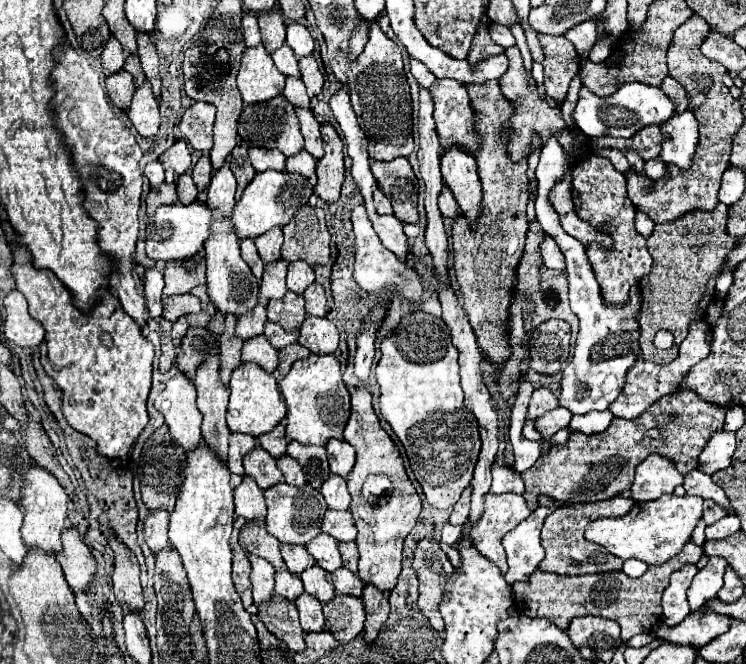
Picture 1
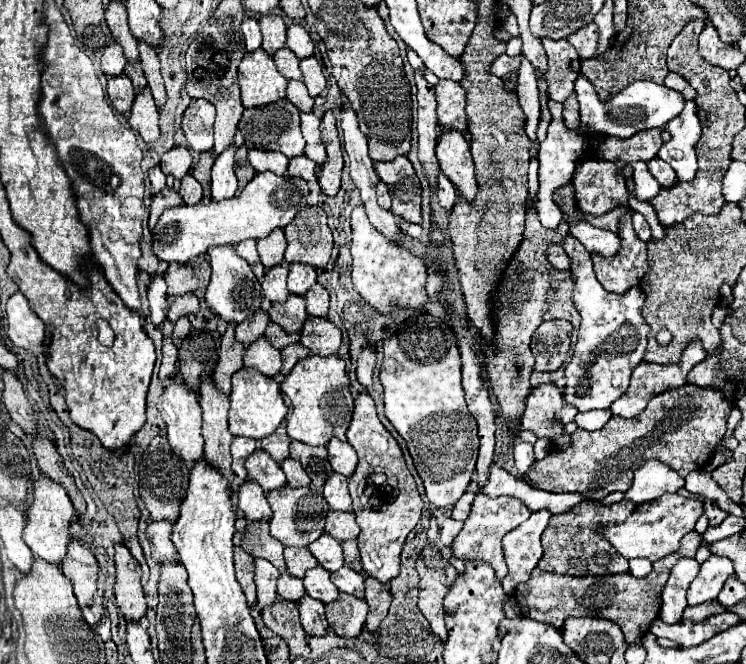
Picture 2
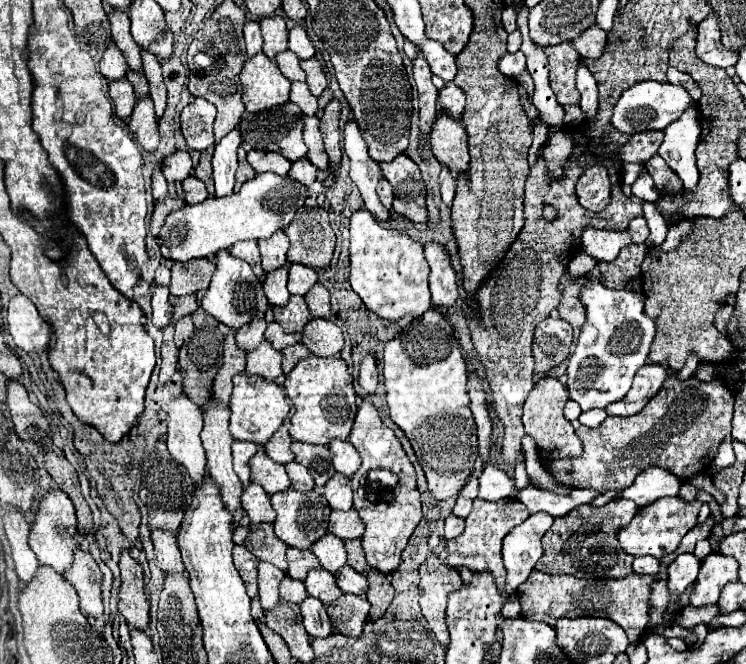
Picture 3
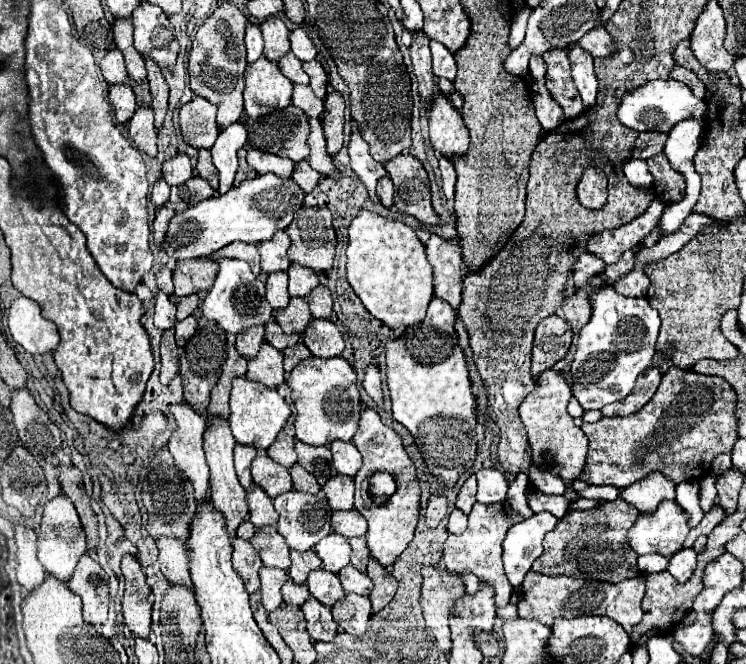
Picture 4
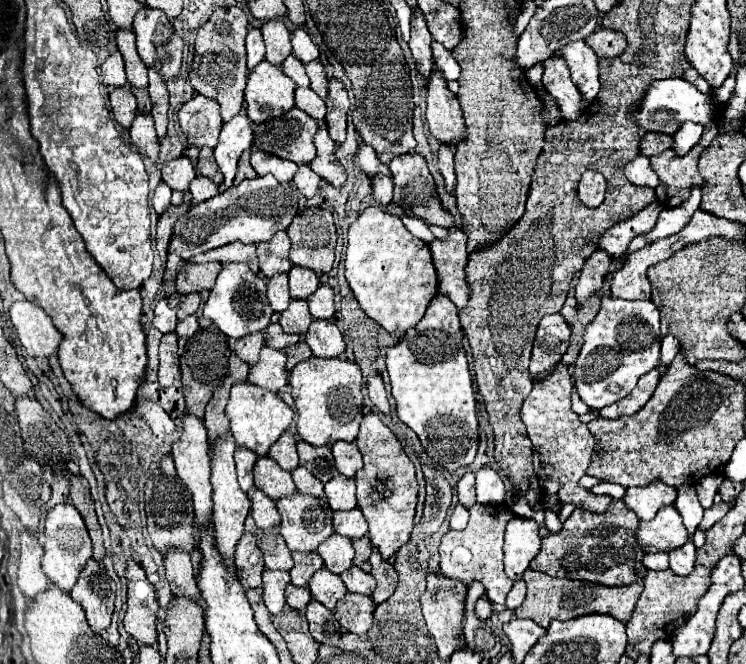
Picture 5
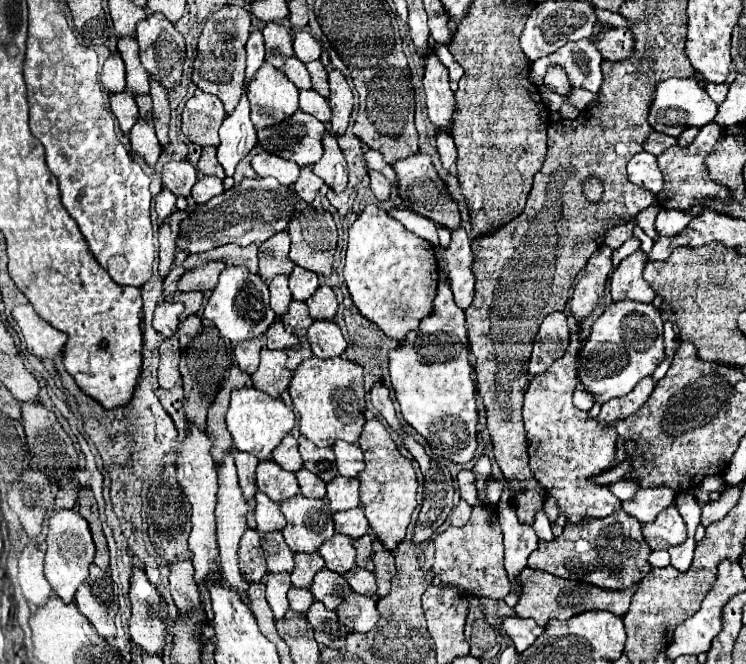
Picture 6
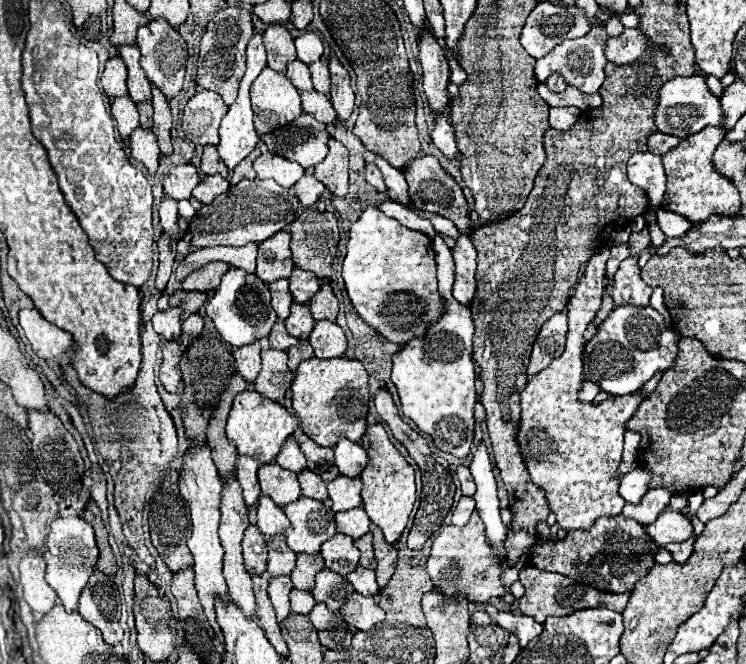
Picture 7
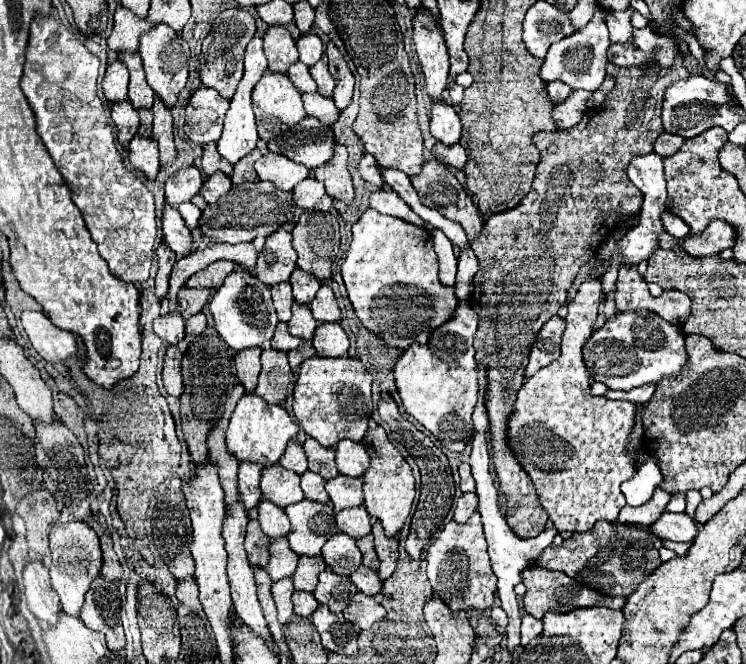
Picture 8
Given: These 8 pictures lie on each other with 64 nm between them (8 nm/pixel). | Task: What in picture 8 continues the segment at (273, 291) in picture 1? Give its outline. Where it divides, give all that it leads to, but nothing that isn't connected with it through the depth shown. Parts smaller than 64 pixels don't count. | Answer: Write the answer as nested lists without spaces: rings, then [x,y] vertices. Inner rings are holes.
[[[282,282],[282,284],[276,284],[270,288],[272,290],[272,300],[274,300],[274,308],[278,312],[278,320],[280,322],[288,322],[290,320],[290,308],[294,304],[294,296],[292,296],[292,288],[288,282]]]

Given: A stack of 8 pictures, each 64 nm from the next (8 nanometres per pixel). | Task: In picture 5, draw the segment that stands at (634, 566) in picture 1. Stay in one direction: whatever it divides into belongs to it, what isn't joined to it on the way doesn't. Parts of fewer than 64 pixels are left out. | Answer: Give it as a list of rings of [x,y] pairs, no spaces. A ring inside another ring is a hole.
[[[656,552],[656,554],[646,554],[642,558],[644,566],[648,570],[666,570],[668,568],[668,554],[666,552]]]

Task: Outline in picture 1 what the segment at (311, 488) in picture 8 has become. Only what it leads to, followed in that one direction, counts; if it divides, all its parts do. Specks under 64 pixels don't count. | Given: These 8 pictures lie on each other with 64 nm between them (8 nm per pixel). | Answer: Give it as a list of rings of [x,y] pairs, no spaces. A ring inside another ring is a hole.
[[[282,456],[282,458],[278,460],[278,468],[282,470],[286,484],[290,484],[290,486],[302,486],[302,484],[306,482],[304,472],[302,472],[300,464],[298,464],[294,458],[290,458],[290,456]]]

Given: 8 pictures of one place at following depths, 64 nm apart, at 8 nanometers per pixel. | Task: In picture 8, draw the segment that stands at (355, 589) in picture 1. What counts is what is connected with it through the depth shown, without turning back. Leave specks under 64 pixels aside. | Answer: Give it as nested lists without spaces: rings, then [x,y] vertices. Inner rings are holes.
[[[360,566],[352,576],[352,582],[356,584],[356,588],[366,594],[366,596],[376,596],[380,590],[382,590],[382,582],[380,582],[380,576],[376,570],[372,568],[366,568],[366,566]]]

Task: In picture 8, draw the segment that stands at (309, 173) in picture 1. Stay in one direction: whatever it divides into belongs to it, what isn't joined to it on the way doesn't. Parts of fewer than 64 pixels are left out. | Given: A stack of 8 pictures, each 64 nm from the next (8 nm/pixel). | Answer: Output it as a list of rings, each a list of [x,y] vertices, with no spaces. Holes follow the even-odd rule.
[[[306,178],[292,190],[292,200],[296,202],[296,206],[300,206],[304,210],[312,210],[312,208],[316,208],[316,204],[322,200],[324,194],[326,192],[324,192],[322,182],[316,182],[314,178]]]

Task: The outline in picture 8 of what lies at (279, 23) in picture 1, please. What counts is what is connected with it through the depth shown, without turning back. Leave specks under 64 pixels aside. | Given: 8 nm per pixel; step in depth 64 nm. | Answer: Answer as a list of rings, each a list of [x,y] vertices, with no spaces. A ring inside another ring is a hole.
[[[270,26],[264,34],[264,54],[268,58],[268,70],[286,74],[286,70],[298,62],[296,42],[284,26]]]

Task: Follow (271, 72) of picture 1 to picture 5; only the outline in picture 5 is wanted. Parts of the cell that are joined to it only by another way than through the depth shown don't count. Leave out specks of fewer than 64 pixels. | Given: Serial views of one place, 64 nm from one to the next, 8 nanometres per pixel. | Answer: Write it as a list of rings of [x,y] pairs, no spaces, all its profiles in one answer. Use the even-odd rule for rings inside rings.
[[[262,60],[250,74],[244,90],[244,100],[248,108],[248,118],[254,124],[262,124],[264,120],[274,120],[284,112],[296,106],[294,98],[296,84],[288,80],[280,66],[272,66]]]

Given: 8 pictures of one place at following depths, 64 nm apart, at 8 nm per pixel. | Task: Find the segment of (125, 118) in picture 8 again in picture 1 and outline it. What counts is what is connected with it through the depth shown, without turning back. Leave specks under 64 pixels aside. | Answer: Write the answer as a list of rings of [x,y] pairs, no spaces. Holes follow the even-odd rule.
[[[116,72],[116,74],[110,74],[106,78],[106,90],[110,94],[110,100],[116,108],[120,110],[128,110],[130,108],[130,102],[132,102],[132,96],[134,96],[134,82],[132,82],[132,76],[128,72]]]

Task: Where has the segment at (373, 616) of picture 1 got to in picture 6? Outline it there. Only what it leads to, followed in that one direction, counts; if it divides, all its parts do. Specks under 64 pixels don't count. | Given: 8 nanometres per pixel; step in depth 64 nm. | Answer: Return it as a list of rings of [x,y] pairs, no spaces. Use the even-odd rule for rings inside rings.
[[[372,540],[374,548],[372,548],[372,560],[374,560],[374,576],[376,576],[376,584],[378,584],[378,596],[386,596],[390,592],[390,580],[396,574],[396,564],[394,564],[394,554],[388,552],[384,548],[384,544],[380,544],[380,540]]]

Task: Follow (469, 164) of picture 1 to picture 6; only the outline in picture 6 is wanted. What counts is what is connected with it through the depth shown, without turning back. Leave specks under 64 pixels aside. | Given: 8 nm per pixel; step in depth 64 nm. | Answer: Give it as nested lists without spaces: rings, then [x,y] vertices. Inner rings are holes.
[[[428,52],[424,58],[424,92],[428,118],[436,128],[450,130],[454,114],[454,92],[448,86],[448,70],[438,62],[436,52]]]

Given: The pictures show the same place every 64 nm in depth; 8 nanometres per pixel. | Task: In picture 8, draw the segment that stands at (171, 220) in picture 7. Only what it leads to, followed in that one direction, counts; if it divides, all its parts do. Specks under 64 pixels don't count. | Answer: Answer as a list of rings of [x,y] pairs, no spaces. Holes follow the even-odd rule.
[[[168,204],[164,208],[162,230],[164,230],[164,242],[166,242],[166,246],[178,258],[184,258],[184,256],[188,256],[188,254],[192,254],[196,250],[194,248],[194,240],[192,240],[192,232],[184,224],[184,218],[180,216],[180,212],[176,208],[172,208]]]

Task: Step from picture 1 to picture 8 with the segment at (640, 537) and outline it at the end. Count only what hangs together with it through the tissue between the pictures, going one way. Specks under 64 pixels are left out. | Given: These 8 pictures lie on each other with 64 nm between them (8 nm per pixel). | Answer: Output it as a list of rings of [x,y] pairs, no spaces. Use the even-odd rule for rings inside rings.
[[[664,512],[658,522],[652,524],[652,532],[660,536],[662,540],[674,540],[674,542],[690,542],[698,534],[696,522],[684,512],[684,514],[670,514]]]

